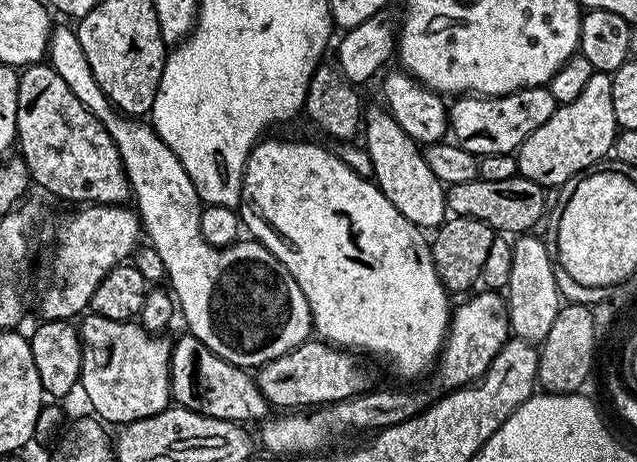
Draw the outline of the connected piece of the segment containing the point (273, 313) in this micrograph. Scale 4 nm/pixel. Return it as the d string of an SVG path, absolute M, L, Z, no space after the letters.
M53 27L52 36L48 39L46 60L56 71L58 78L62 78L66 86L70 86L74 98L78 98L78 102L82 102L82 106L86 106L90 114L94 114L94 118L102 122L102 126L116 143L134 200L136 196L134 208L140 217L143 233L147 243L154 250L158 250L162 257L164 273L167 281L172 282L170 288L174 293L179 315L184 315L184 320L188 323L187 331L194 338L198 338L199 342L204 343L218 358L247 370L258 370L263 364L269 364L274 358L294 350L309 339L314 332L312 311L298 282L294 282L290 270L286 270L286 266L282 266L282 262L278 262L274 254L270 254L267 248L261 248L254 239L244 238L226 248L215 248L202 238L202 201L194 182L190 182L190 174L186 174L174 150L170 150L170 146L162 142L151 123L125 116L106 98L102 86L94 82L94 70L90 70L90 62L86 62L86 54L82 54L82 42L78 42L75 27Z

